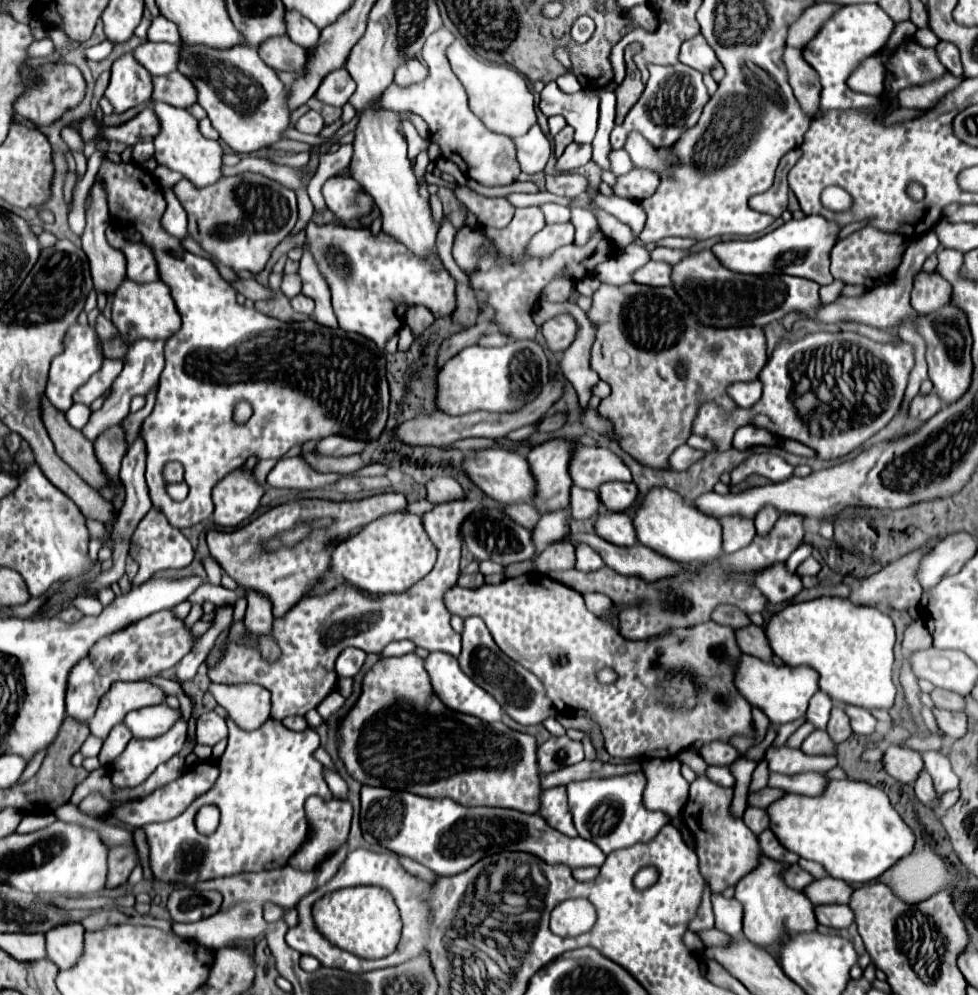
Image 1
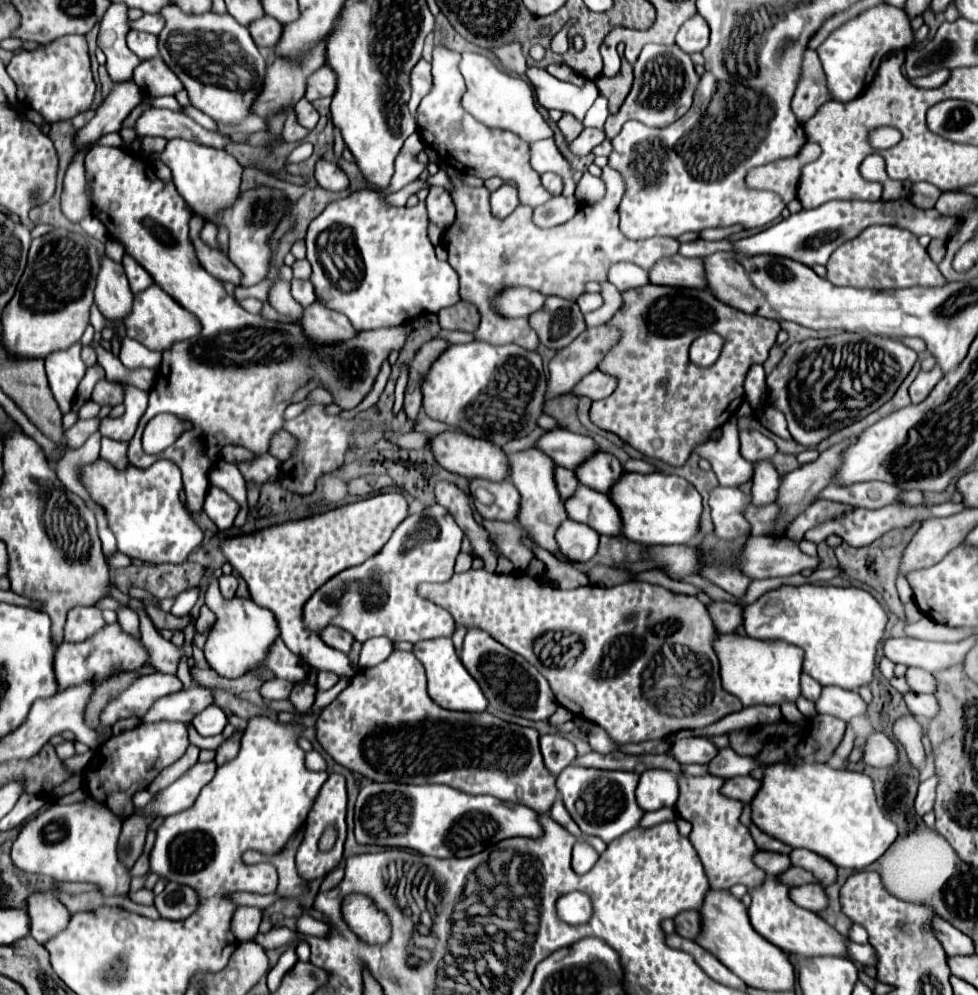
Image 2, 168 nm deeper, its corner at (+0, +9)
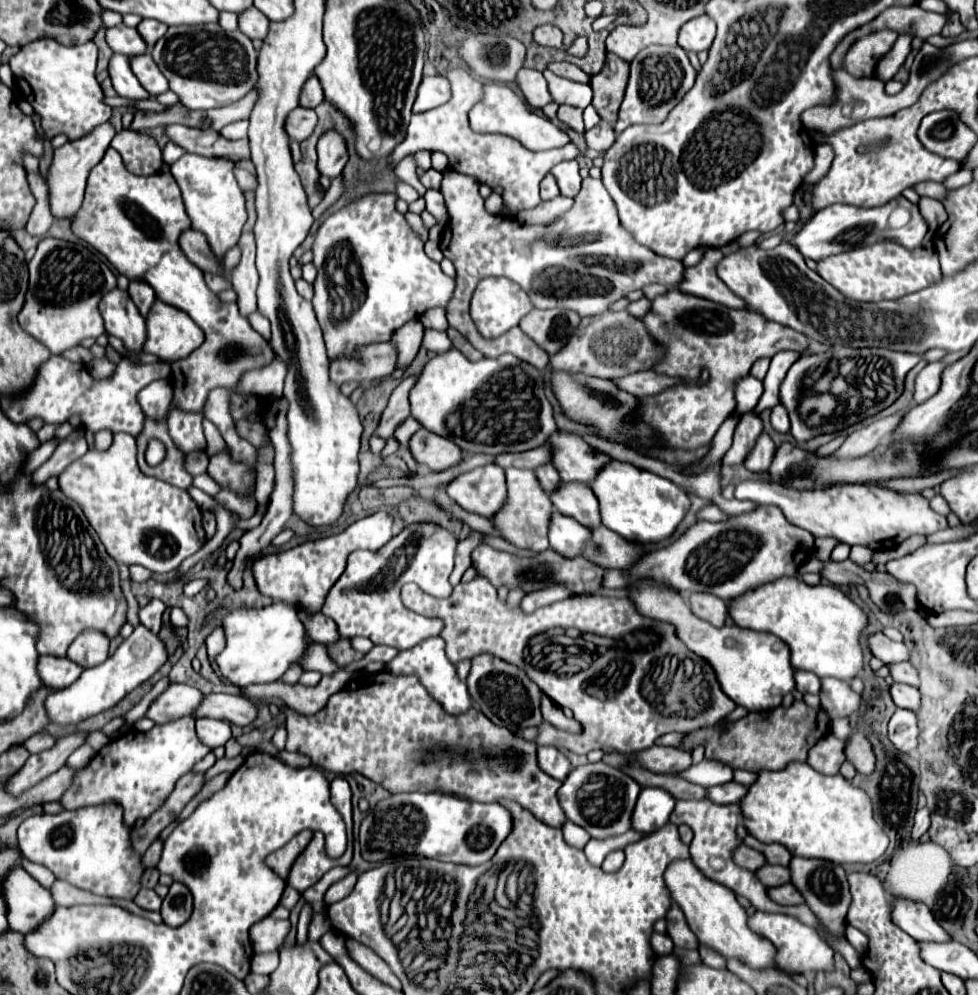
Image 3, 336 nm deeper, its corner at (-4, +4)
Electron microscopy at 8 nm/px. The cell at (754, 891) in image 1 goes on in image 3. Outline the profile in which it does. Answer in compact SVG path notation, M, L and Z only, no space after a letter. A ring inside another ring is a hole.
M753 913L747 919L747 927L751 927L751 931L755 931L759 937L769 939L775 947L775 965L779 969L783 969L785 973L797 975L797 973L809 973L809 971L831 971L831 961L833 961L833 949L821 941L819 933L815 931L815 927L803 925L801 921L797 921L795 917L789 915L773 915L773 913Z

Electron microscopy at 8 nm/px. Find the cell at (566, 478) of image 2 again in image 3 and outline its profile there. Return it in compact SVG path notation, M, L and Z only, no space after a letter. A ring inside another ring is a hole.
M547 463L547 467L537 467L535 469L535 475L537 475L539 485L543 487L545 493L551 493L559 485L559 475L553 469L553 465L549 465L549 463Z

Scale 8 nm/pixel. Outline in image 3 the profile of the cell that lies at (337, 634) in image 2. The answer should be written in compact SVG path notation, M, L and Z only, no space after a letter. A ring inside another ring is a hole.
M297 607L297 613L313 641L317 641L317 643L335 643L337 641L339 633L337 633L333 619L325 617L321 611L317 611L315 615L307 615L305 611L299 611L299 607Z

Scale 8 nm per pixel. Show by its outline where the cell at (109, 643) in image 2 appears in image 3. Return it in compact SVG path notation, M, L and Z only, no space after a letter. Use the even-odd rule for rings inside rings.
M39 655L39 675L43 679L43 685L65 689L81 675L81 667L67 657L51 657L51 655Z

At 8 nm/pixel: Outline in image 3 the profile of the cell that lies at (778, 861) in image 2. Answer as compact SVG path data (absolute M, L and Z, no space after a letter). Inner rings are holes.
M741 843L739 847L735 847L735 851L733 851L733 861L735 861L739 867L749 869L749 871L757 871L761 865L765 865L765 863L763 863L765 857L763 857L759 851L747 847L745 843Z

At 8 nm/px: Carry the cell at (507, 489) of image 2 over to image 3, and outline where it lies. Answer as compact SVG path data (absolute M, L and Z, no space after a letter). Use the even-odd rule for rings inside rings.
M483 465L457 475L447 485L447 495L465 511L491 517L507 497L505 471L499 465Z

